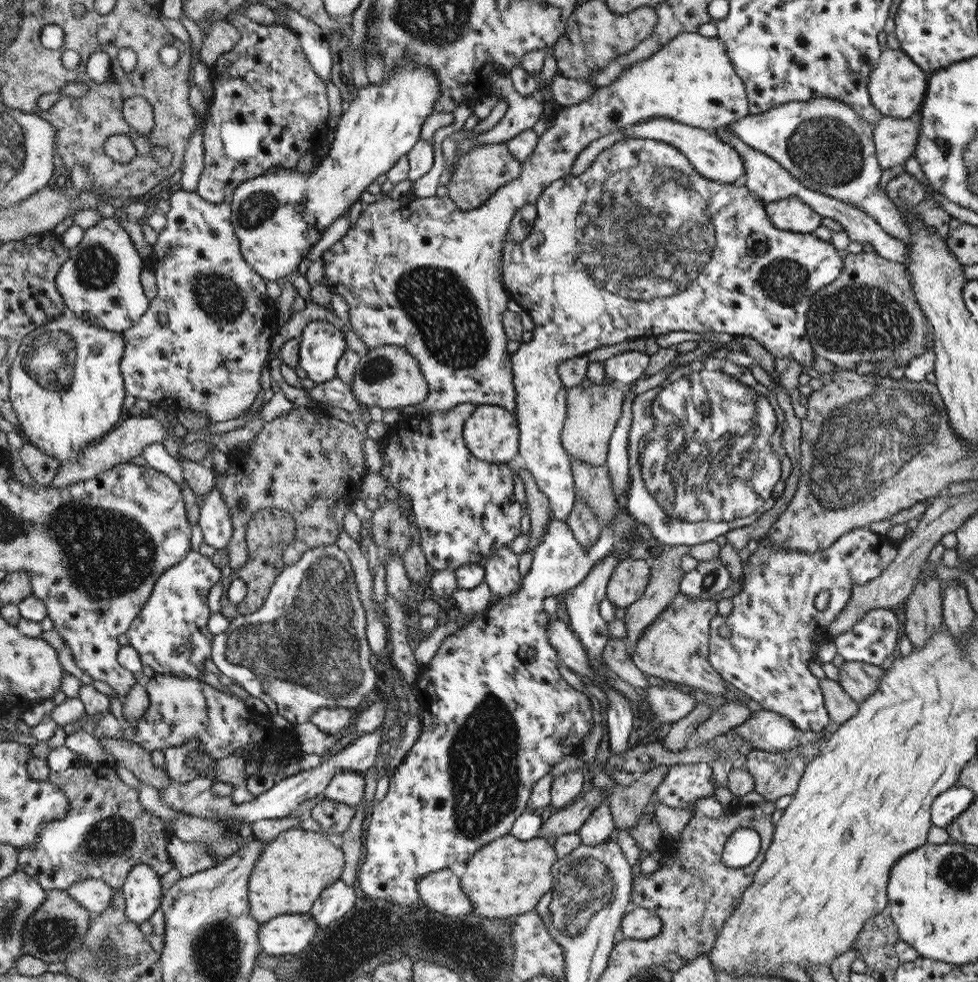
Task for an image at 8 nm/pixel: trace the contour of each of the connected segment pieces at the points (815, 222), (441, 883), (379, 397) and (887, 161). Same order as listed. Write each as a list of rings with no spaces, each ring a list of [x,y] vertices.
[[[798,196],[768,202],[764,204],[764,210],[778,230],[813,233],[822,222],[822,217]]]
[[[446,868],[428,874],[418,882],[418,900],[447,917],[466,918],[472,901],[462,891],[459,869]]]
[[[382,345],[360,356],[351,390],[358,402],[382,411],[422,404],[430,395],[429,382],[424,379],[418,360],[406,348]]]
[[[915,114],[905,120],[885,116],[873,126],[876,158],[884,170],[896,165],[901,168],[913,156],[920,125],[920,115]]]

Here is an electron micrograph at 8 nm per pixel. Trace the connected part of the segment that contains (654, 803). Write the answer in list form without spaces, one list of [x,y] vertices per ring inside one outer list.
[[[709,763],[670,765],[648,805],[647,816],[654,819],[654,808],[662,804],[677,813],[683,809],[687,816],[702,816],[698,815],[697,810],[693,810],[693,813],[690,810],[697,804],[698,798],[715,796],[712,775],[712,766]]]

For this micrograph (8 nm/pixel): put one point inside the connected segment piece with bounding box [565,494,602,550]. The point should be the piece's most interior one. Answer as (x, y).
(586, 529)

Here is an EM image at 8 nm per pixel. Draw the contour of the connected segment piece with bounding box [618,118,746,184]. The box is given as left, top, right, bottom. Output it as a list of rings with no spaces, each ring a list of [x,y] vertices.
[[[654,118],[643,121],[638,125],[618,130],[623,130],[626,138],[648,138],[670,143],[670,145],[684,153],[684,156],[688,158],[692,166],[704,178],[721,183],[744,184],[746,167],[744,167],[744,161],[742,161],[740,153],[732,145],[724,143],[722,139],[718,138],[718,135],[714,134],[714,130],[708,131],[701,128],[694,128],[664,118]]]

